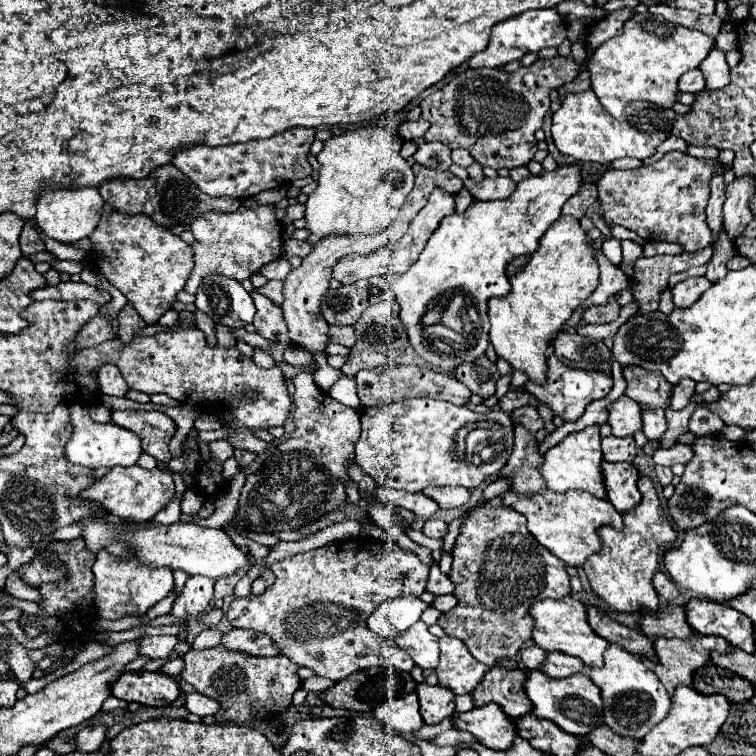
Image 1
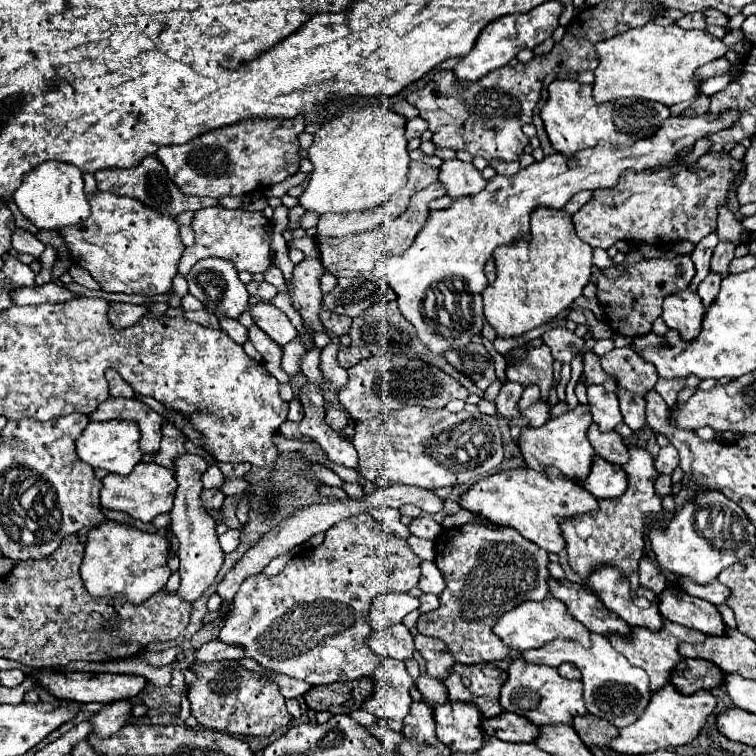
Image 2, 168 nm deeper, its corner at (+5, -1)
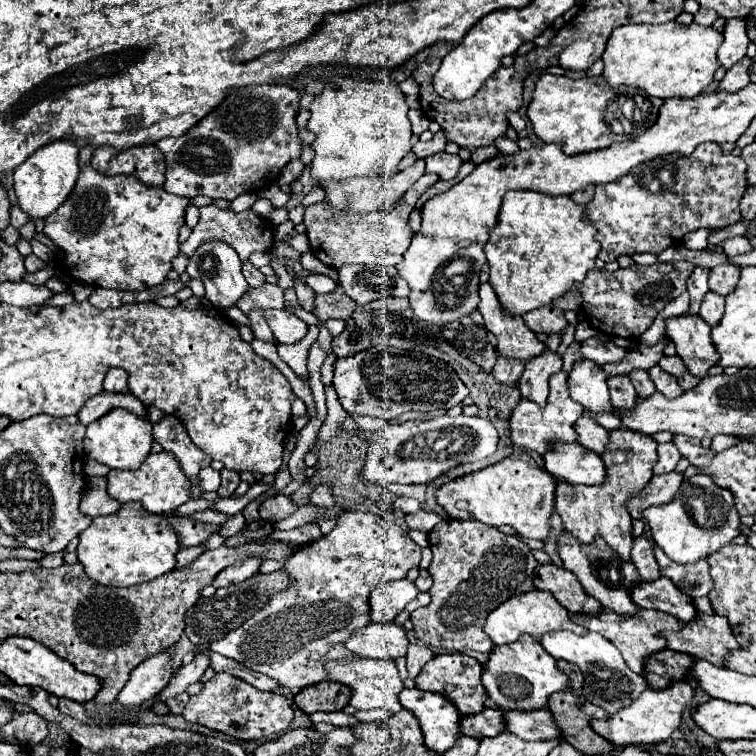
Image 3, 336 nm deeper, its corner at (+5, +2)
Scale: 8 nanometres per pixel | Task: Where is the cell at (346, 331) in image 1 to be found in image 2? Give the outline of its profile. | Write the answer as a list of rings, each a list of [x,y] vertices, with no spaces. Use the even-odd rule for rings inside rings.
[[[322,309],[322,311],[320,311],[320,319],[322,319],[326,331],[332,333],[332,335],[344,337],[344,335],[350,333],[350,323],[352,323],[352,319],[346,317],[346,315],[336,315],[336,313],[330,313],[330,311],[324,311],[324,309]]]

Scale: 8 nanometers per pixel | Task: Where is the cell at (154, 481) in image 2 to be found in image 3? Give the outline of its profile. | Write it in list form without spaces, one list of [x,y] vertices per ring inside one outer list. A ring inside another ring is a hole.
[[[164,450],[158,454],[150,454],[138,470],[110,470],[108,474],[108,494],[114,500],[118,500],[120,504],[140,502],[152,514],[170,514],[178,506],[188,502],[190,486],[192,484],[188,484],[188,478],[184,476],[180,464],[176,464],[176,458]]]

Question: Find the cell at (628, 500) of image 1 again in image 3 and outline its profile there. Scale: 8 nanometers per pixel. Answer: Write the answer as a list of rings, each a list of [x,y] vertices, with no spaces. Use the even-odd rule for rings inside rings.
[[[556,444],[544,458],[544,468],[570,484],[600,484],[604,482],[604,464],[596,452],[576,444]]]

